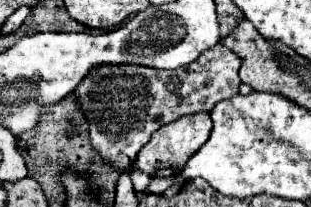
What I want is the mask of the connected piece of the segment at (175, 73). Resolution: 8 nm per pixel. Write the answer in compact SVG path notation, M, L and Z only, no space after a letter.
M218 43L202 53L198 61L182 69L150 69L142 65L98 65L74 89L78 107L90 127L90 143L106 165L128 173L138 151L150 141L152 133L178 117L210 111L218 101L238 93L240 57Z

